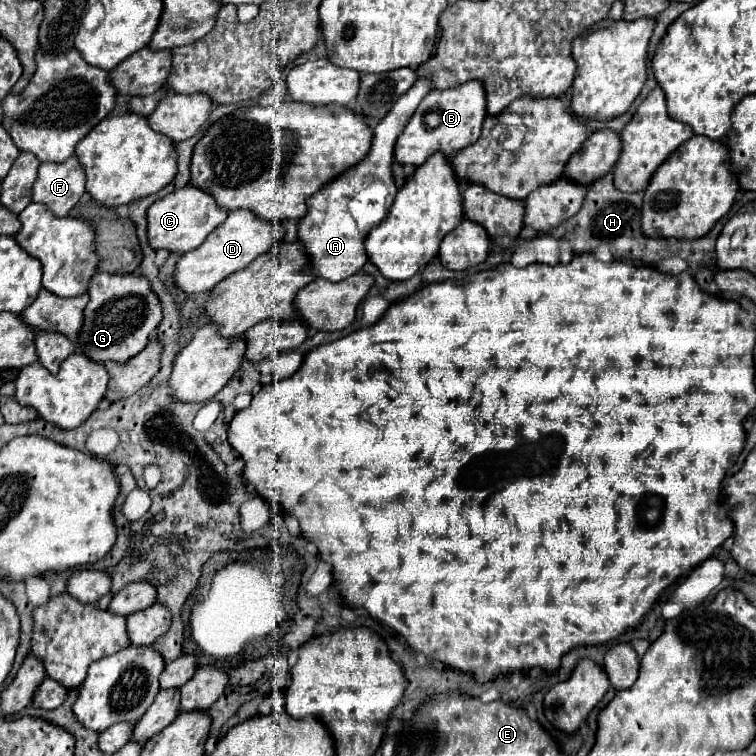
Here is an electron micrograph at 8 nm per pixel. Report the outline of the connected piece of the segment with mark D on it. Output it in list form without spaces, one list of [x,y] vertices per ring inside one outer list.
[[[232,210],[228,212],[228,220],[222,222],[198,248],[186,252],[178,260],[176,272],[174,272],[176,286],[188,294],[208,292],[230,274],[250,266],[252,260],[268,252],[278,240],[282,240],[282,236],[284,236],[284,230],[280,226],[260,218],[252,210]]]

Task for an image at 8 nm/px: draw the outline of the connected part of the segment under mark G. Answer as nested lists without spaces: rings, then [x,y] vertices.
[[[98,272],[90,282],[90,302],[80,330],[82,354],[96,362],[124,362],[142,352],[162,320],[162,304],[146,276]]]

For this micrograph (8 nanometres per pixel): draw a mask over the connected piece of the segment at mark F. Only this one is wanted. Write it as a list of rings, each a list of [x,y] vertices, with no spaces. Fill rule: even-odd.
[[[76,154],[60,164],[40,164],[32,190],[32,202],[46,204],[56,216],[66,216],[86,192],[86,172]]]

